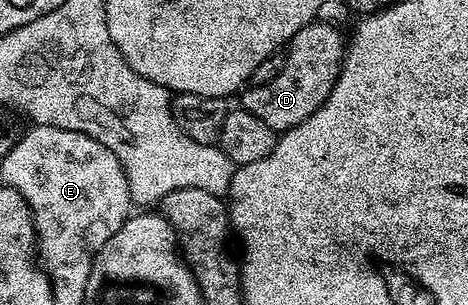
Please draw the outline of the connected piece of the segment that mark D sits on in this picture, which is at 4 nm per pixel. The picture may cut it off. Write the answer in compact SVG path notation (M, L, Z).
M314 22L303 26L303 30L296 32L287 45L287 51L284 53L285 65L281 73L275 78L271 78L271 82L246 87L239 96L240 107L255 114L255 118L260 118L262 122L267 122L267 126L271 126L273 131L278 134L299 126L299 122L307 122L307 118L311 118L311 114L315 114L315 110L319 110L319 106L323 106L323 102L327 102L341 73L347 47L346 37L341 37L341 31L342 29L338 25L324 22Z

